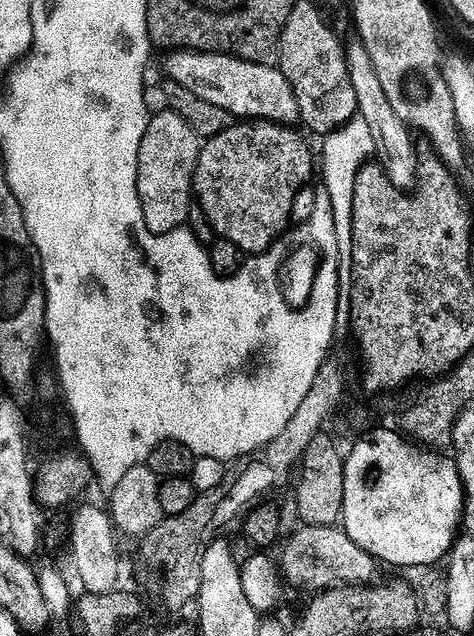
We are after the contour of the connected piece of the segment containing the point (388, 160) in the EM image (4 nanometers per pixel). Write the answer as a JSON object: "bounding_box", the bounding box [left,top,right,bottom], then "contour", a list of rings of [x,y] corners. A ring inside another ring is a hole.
{"bounding_box":[346,39,420,191],"contour":[[[354,39],[346,45],[348,73],[352,75],[352,88],[356,90],[358,117],[368,123],[368,131],[372,131],[372,139],[376,150],[377,160],[386,171],[386,177],[396,188],[410,191],[418,183],[418,167],[420,156],[414,150],[415,134],[410,126],[405,125],[392,111],[392,103],[388,103],[388,95],[384,95],[384,86],[380,84],[380,75],[376,75],[376,67],[372,67],[372,57],[363,47],[362,42]]]}

